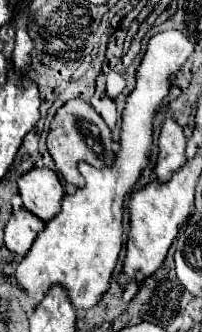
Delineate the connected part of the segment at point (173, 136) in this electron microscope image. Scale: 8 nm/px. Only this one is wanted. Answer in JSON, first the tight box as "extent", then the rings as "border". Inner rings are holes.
{"extent":[155,119,185,181],"border":[[[167,119],[161,127],[161,135],[159,135],[159,157],[155,163],[155,175],[159,181],[167,181],[171,179],[171,175],[185,165],[185,135],[183,129]]]}

